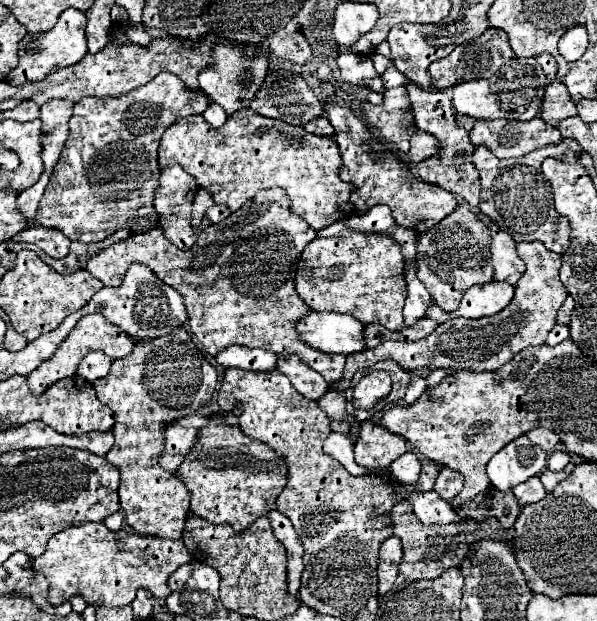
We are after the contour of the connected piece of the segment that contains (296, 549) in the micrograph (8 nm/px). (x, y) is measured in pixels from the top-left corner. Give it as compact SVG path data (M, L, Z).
M272 511L272 515L268 515L268 519L272 523L272 531L274 531L276 539L286 547L286 553L288 553L288 593L298 595L304 547L300 545L300 539L298 539L292 523L282 513Z

